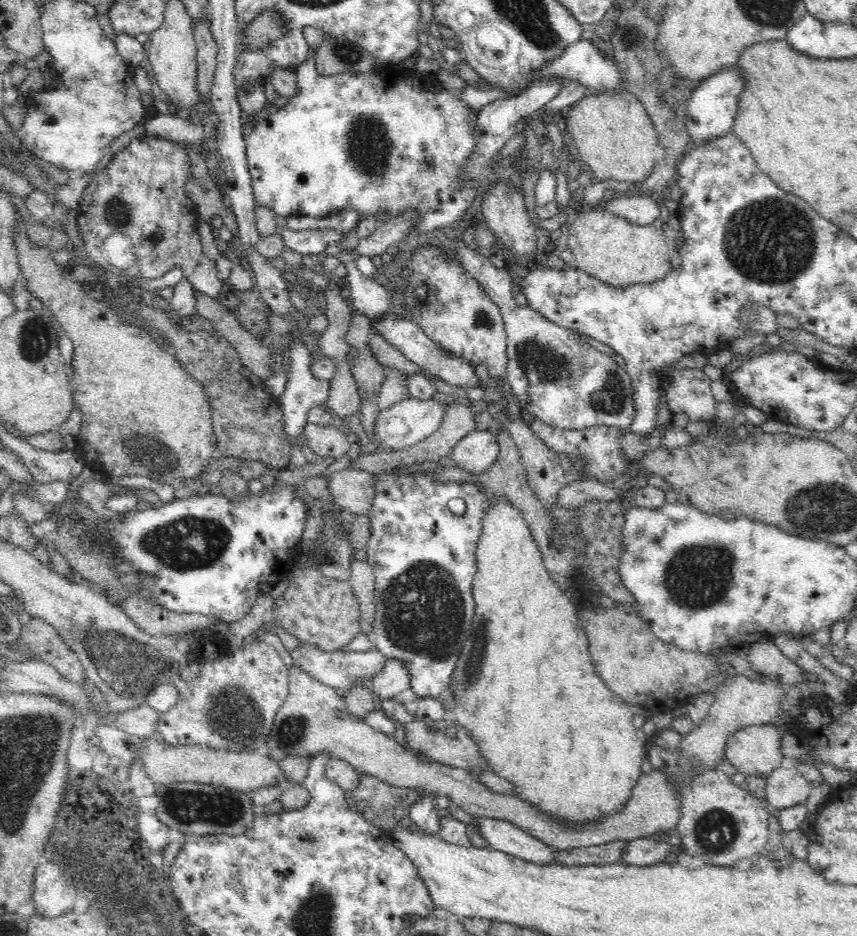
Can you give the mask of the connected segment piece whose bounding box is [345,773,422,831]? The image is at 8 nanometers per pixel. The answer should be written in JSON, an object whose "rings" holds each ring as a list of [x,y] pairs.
{"rings":[[[362,773],[358,786],[346,791],[345,798],[370,824],[389,831],[409,815],[411,804],[421,795],[419,789],[395,787]]]}

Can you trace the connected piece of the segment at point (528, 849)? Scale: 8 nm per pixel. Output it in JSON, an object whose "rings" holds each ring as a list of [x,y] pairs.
{"rings":[[[477,818],[476,824],[490,848],[527,860],[528,863],[551,865],[557,850],[528,834],[507,820]]]}

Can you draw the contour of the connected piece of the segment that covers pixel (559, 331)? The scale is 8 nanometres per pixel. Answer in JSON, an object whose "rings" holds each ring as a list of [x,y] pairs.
{"rings":[[[454,240],[447,247],[462,267],[474,277],[488,296],[498,305],[505,331],[507,332],[507,379],[513,400],[527,417],[540,419],[546,424],[563,429],[580,430],[591,426],[606,425],[623,430],[632,424],[636,414],[634,386],[625,368],[620,367],[612,355],[602,353],[586,343],[578,331],[562,328],[539,312],[531,310],[529,305],[519,306],[512,291],[512,278],[507,268],[498,269],[489,262],[488,253],[471,250],[464,242]]]}

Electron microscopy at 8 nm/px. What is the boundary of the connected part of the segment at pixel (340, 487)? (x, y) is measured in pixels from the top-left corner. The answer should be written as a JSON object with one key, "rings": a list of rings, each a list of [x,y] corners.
{"rings":[[[351,467],[332,474],[329,490],[338,509],[348,509],[355,515],[367,515],[376,494],[372,473]]]}

